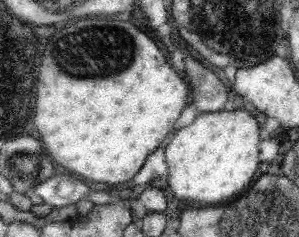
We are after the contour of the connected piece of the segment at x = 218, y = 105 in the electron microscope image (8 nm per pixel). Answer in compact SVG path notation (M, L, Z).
M186 58L186 76L192 86L194 106L198 113L222 112L226 104L230 104L230 88L226 88L226 80L210 68L210 64L202 64L202 60Z

